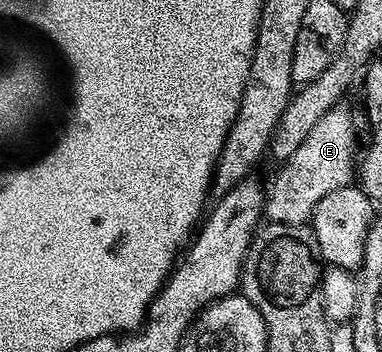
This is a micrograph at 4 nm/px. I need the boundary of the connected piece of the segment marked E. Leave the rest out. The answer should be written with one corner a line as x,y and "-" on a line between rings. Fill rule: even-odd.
345,105
333,107
312,126
295,153
277,168
273,184
268,184
263,215
268,222
287,225
305,225
313,218
313,210
327,193
350,186
355,179
355,168
359,163
357,127
353,115

